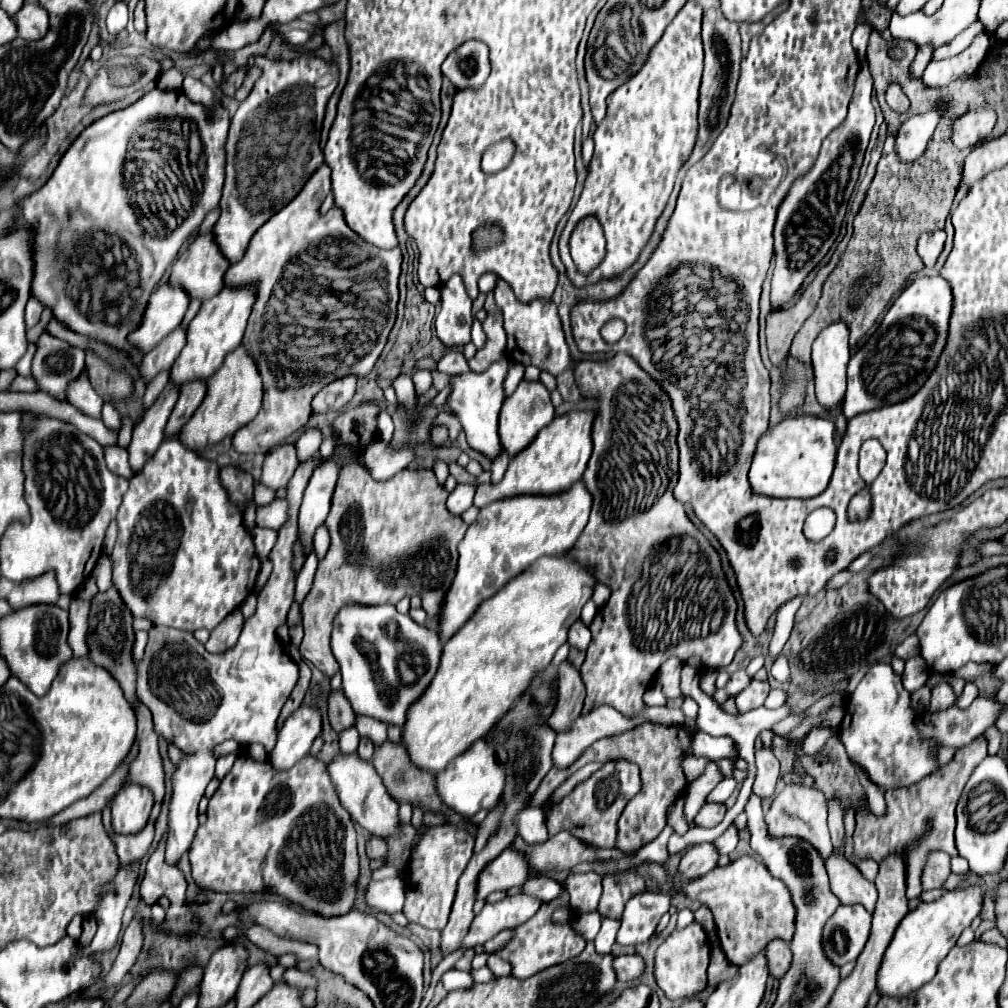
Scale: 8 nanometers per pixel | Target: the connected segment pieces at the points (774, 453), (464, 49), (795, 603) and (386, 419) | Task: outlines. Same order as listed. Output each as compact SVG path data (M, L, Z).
M794 416L784 418L768 428L758 440L752 466L750 486L756 494L772 498L814 498L822 494L830 482L836 460L836 426L830 418Z
M470 40L458 46L442 64L442 74L460 88L478 88L490 74L488 50L482 42Z
M796 596L778 608L778 622L774 628L772 642L770 642L770 654L780 654L782 646L786 644L786 640L790 636L790 630L794 626L794 614L800 608L800 604L802 604L802 596Z
M386 410L380 412L378 428L380 428L380 430L378 430L380 438L382 438L384 442L390 442L390 440L392 440L392 432L394 432L394 424L392 424L392 418L390 418L390 414L388 414Z

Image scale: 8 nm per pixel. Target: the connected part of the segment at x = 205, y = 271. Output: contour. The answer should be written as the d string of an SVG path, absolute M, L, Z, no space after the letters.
M204 232L178 256L170 278L188 290L190 298L208 300L224 286L224 274L230 262L220 252L214 234Z

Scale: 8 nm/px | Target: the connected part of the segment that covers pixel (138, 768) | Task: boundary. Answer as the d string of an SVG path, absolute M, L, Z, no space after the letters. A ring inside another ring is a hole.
M136 704L138 758L130 764L128 784L142 784L150 790L164 790L164 770L158 752L158 735L154 732L152 714L144 704Z

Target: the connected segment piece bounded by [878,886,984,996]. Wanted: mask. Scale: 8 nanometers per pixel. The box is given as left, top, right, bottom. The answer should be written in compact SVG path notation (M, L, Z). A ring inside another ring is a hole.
M966 886L966 888L956 888L952 892L944 892L938 900L920 904L916 910L910 910L906 918L900 922L884 954L884 962L878 970L880 994L906 996L912 994L916 988L922 988L926 982L930 982L936 974L938 964L956 944L962 930L968 928L972 920L980 914L982 902L984 902L984 888Z

